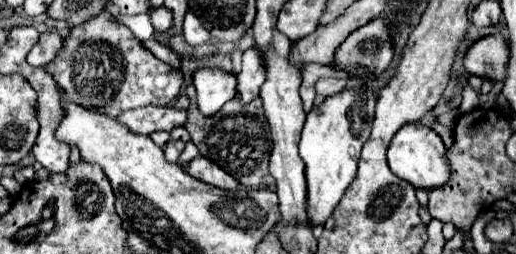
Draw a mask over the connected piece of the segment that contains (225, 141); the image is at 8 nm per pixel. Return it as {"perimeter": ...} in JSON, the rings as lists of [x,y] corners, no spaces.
{"perimeter":[[[233,97],[229,103],[221,107],[215,115],[207,117],[191,101],[189,105],[189,119],[185,129],[191,135],[191,141],[199,147],[201,155],[209,157],[217,165],[221,165],[227,173],[231,173],[241,185],[245,187],[259,187],[259,185],[273,185],[275,179],[269,175],[269,155],[273,143],[269,139],[269,123],[265,119],[261,97],[253,99],[251,103],[243,103],[239,97]]]}

